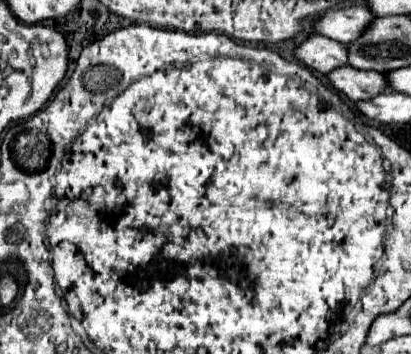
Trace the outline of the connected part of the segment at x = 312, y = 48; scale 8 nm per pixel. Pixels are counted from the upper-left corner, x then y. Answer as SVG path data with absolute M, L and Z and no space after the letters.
M322 36L306 38L294 50L294 58L320 74L328 74L330 70L334 70L342 64L348 64L346 46L342 46L340 42L334 42L330 38L322 38Z

